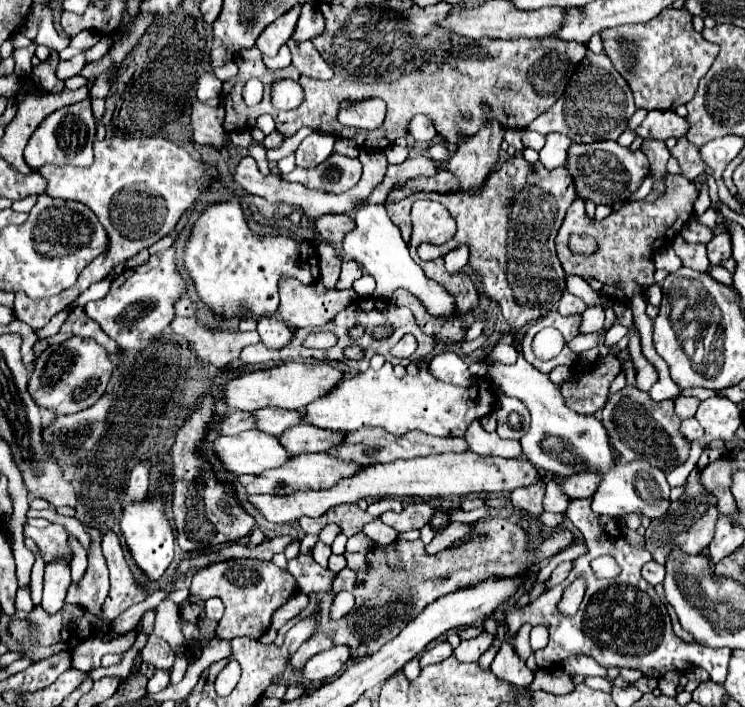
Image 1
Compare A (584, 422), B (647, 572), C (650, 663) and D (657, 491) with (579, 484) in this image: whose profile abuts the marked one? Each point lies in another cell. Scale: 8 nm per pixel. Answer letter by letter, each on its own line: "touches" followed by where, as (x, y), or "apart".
A: touches (585, 471)
B: apart
C: touches (580, 498)
D: touches (597, 486)

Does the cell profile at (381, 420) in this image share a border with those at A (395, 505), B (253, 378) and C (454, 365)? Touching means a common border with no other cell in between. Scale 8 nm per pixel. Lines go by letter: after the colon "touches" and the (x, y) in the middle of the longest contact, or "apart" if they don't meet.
A: apart
B: touches (324, 395)
C: touches (446, 381)

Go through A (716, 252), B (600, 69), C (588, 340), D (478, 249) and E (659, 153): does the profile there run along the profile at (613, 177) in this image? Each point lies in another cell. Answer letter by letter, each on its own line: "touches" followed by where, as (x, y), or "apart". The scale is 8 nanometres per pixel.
A: apart
B: touches (593, 141)
C: apart
D: touches (572, 180)
E: touches (647, 158)

